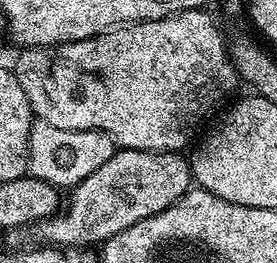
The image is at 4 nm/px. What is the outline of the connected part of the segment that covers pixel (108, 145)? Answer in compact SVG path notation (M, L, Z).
M36 121L28 142L27 174L52 183L57 189L71 189L90 177L90 173L94 173L94 169L99 169L105 161L110 161L116 150L116 140L104 131L63 131L54 129L54 125L49 123Z

